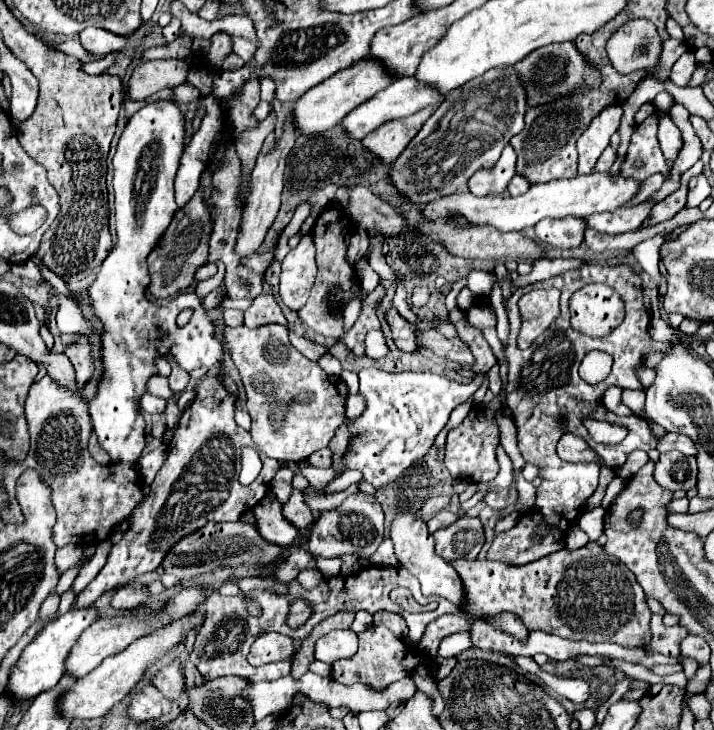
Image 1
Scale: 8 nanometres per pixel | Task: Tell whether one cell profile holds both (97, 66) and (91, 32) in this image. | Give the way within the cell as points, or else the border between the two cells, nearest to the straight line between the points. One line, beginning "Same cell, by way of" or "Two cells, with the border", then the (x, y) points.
Two cells, with the border (90, 60), (102, 59), (105, 58), (108, 54), (120, 52)

